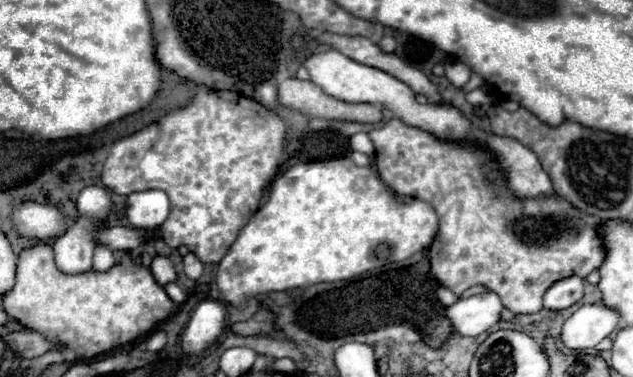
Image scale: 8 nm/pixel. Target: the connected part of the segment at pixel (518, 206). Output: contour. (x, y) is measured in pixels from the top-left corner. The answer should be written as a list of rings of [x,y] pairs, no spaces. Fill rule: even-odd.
[[[389,119],[383,127],[369,131],[369,137],[375,145],[375,163],[381,179],[397,195],[417,197],[437,211],[439,233],[429,247],[431,273],[441,285],[451,289],[455,297],[461,297],[461,293],[473,285],[485,285],[501,297],[505,309],[513,313],[537,313],[543,309],[545,291],[555,281],[571,275],[585,277],[603,263],[605,249],[597,235],[597,217],[575,209],[559,195],[537,199],[513,197],[491,153],[473,145],[441,143],[433,135],[409,127],[399,119]]]

